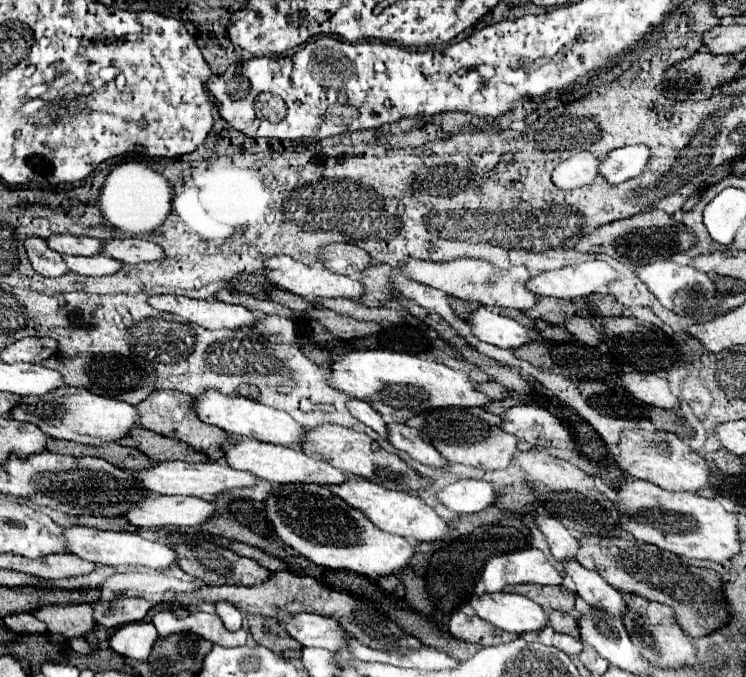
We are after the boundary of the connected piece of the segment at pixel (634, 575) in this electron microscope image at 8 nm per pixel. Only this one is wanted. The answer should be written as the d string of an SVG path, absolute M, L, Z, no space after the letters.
M580 534L580 552L576 560L596 570L610 586L620 592L638 594L650 602L660 602L672 606L676 622L690 636L704 636L722 628L728 620L728 606L722 596L722 580L714 570L686 566L676 554L660 550L648 542L630 542L624 538L602 538L594 534Z

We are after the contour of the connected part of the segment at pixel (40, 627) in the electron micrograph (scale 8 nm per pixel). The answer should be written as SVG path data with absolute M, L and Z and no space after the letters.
M18 612L18 614L6 616L4 622L12 632L20 632L20 634L44 634L46 632L46 624L40 622L30 612Z

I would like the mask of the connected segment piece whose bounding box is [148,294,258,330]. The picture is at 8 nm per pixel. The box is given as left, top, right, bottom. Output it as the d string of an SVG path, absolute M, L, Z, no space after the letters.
M160 294L160 296L150 296L148 304L160 312L178 314L188 322L204 326L208 330L250 328L258 318L256 312L248 312L244 306L232 306L214 298L194 300L186 296Z

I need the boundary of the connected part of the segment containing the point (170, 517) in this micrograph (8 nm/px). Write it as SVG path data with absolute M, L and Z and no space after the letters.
M146 496L140 504L128 508L124 518L138 528L160 528L160 526L200 526L216 514L212 502L194 496Z

